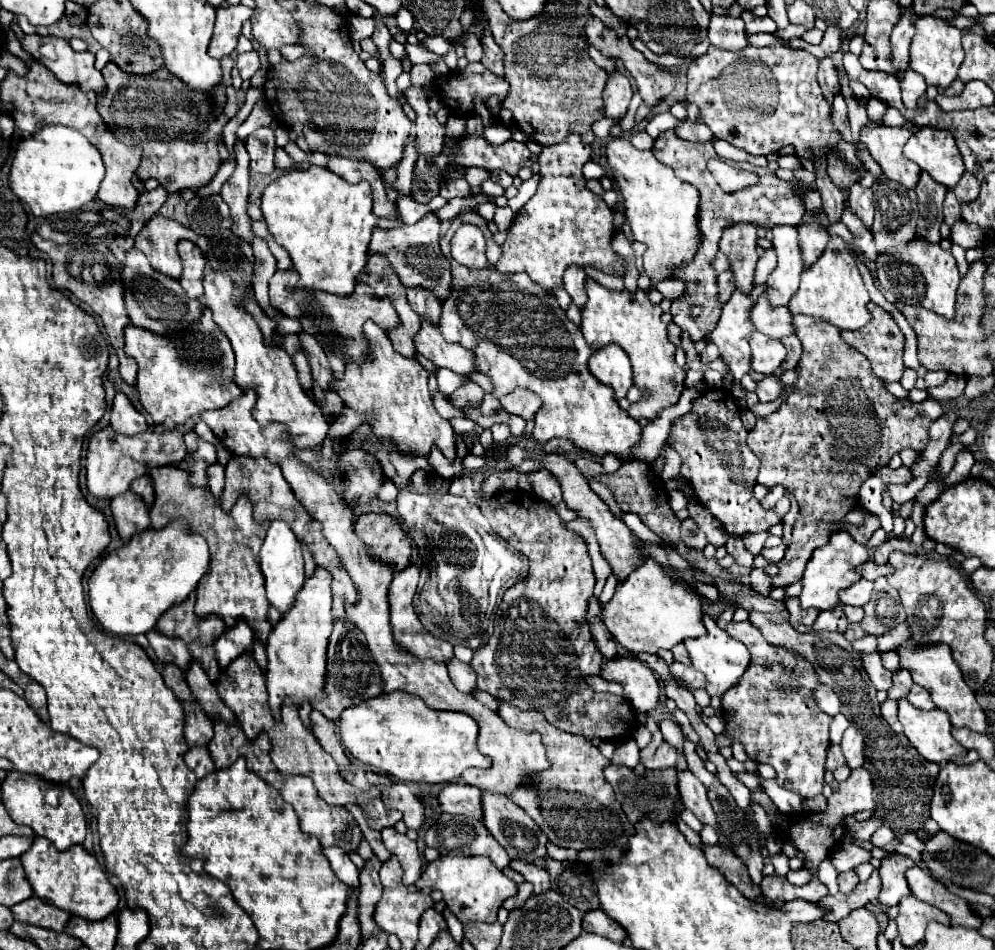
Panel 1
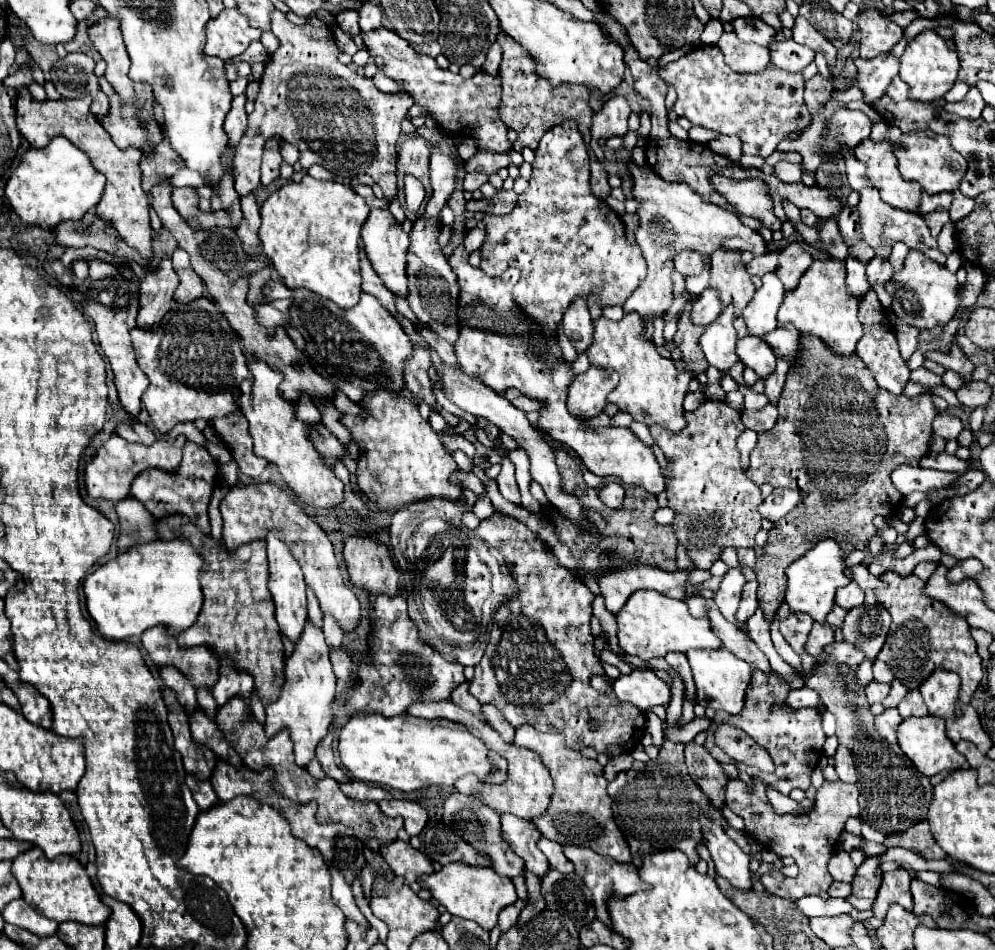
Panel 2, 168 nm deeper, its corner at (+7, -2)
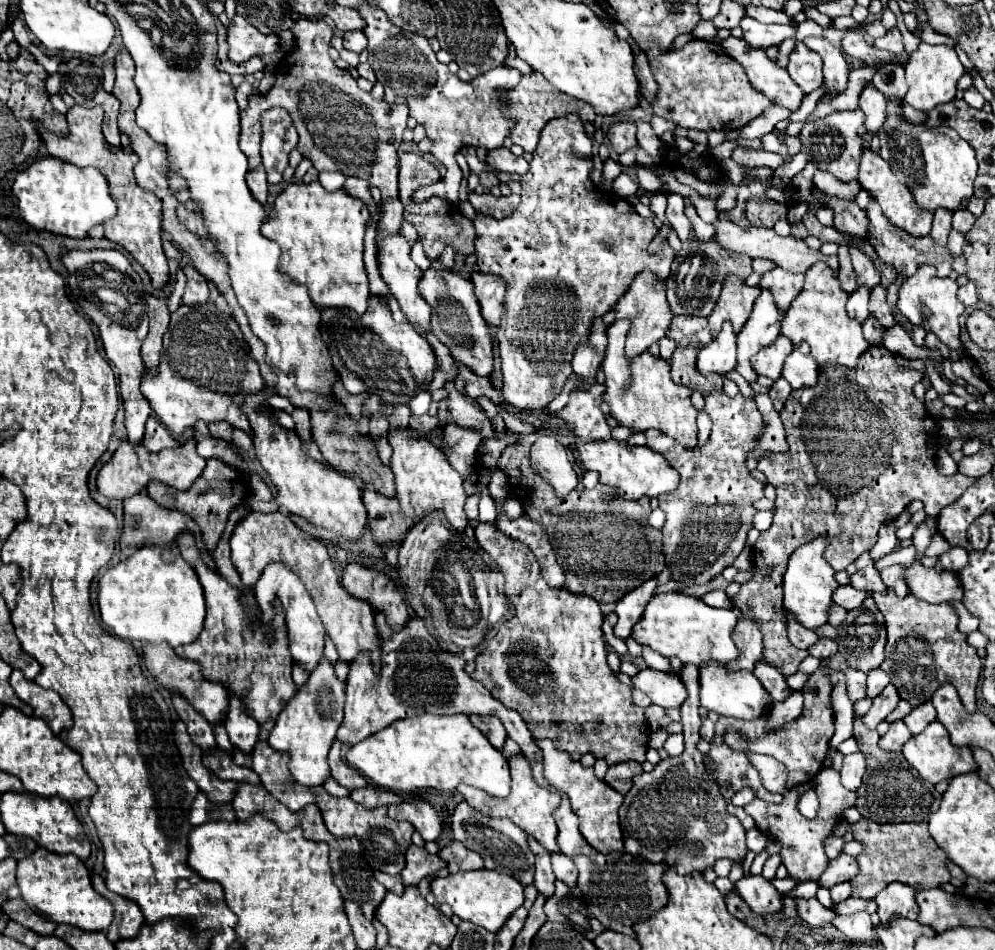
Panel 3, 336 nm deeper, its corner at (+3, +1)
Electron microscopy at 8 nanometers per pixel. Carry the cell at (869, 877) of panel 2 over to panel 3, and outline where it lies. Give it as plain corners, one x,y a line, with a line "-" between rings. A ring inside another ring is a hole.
860,818
856,824
850,824
850,830
856,840
864,844
862,854
856,856
860,872
850,880
852,896
856,898
874,898
892,882
908,884
916,890
920,888
938,888
950,882
946,870
946,854
936,846
928,834
928,820
922,822
898,822
898,824
878,824
868,818

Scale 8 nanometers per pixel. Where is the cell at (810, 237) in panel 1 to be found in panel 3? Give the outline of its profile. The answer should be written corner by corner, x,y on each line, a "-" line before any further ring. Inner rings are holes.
774,268
762,276
758,286
768,288
774,294
774,302
778,304
778,310
782,310
784,316
792,300
800,294
802,284
804,284
804,274
792,274
782,268

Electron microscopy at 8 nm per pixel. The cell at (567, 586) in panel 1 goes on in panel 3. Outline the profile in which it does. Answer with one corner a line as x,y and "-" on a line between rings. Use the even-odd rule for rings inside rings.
478,524
476,538
506,578
504,594
514,608
514,616
500,626
498,634
478,654
472,678
482,682
496,700
514,708
524,718
534,738
550,738
558,750
568,752
574,760
590,752
596,758
604,758
608,766
626,760
646,762
650,730
646,730
644,709
632,704
632,688
624,686
606,664
608,652
600,628
604,614
598,602
584,594
576,596
564,588
550,588
540,576
540,566
532,550
504,536
492,524

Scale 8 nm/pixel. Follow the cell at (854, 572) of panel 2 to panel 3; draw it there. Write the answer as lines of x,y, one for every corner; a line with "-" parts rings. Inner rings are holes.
870,564
864,570
858,570
852,578
850,578
852,586
864,592
886,592
886,586
878,574
878,570

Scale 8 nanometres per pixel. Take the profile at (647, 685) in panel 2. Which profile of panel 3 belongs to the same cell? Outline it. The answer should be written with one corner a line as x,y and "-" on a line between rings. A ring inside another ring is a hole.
644,668
632,678
632,684
634,688
646,692
650,700
662,708
680,708
686,700
686,688
678,672
660,672

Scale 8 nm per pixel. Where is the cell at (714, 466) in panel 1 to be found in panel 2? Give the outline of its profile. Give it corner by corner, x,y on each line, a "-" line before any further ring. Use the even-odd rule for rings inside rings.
706,399
696,411
686,413
686,423
682,433
658,429
654,441
664,451
672,475
666,495
668,507
676,511
674,533
686,545
692,563
698,569
710,569
724,547
754,547
754,537
762,529
762,517
756,509
762,497
760,487
746,477
740,463
736,439
746,429
740,411
734,411
724,401

